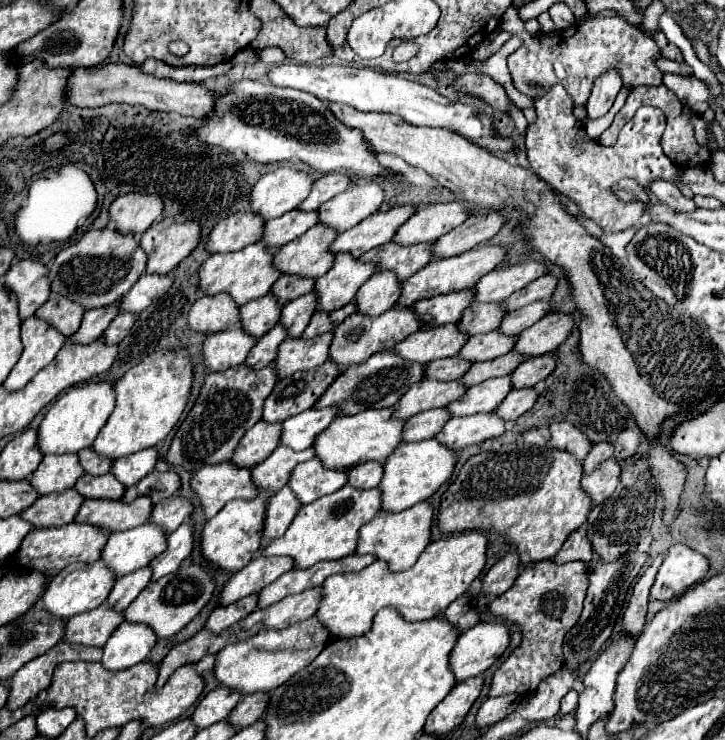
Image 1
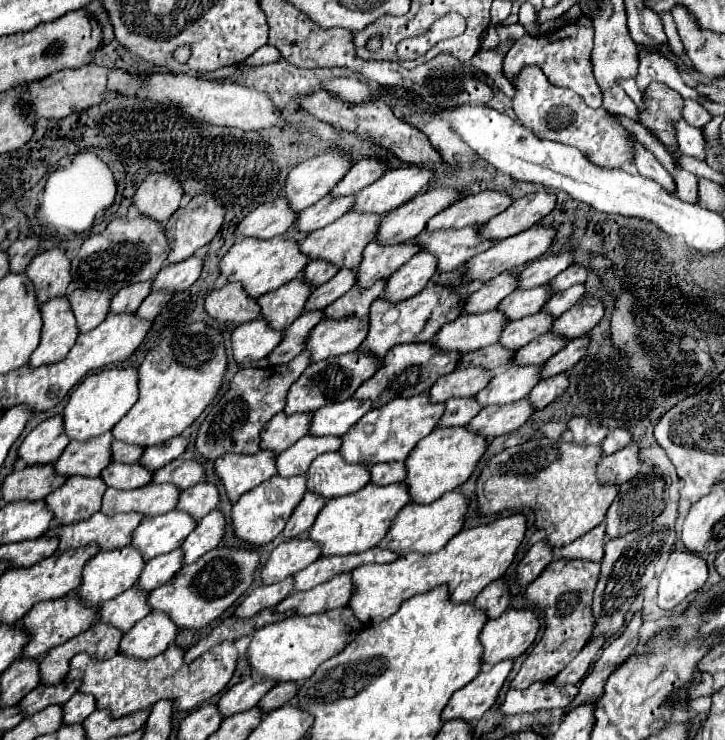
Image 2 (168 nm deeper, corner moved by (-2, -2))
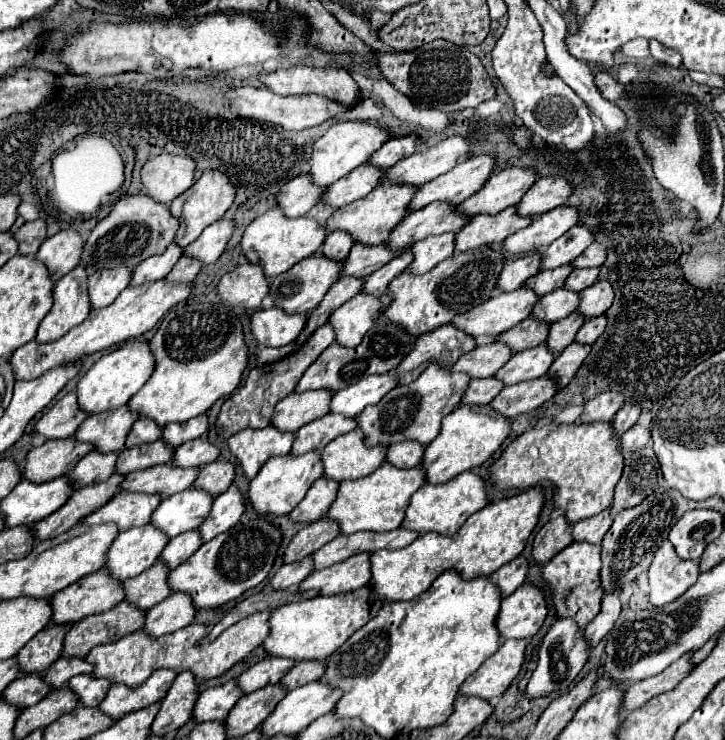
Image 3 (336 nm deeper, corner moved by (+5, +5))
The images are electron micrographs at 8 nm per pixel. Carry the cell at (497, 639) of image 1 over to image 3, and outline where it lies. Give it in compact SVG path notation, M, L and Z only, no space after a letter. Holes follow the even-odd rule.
M525 582L511 596L503 598L497 616L497 630L501 640L533 638L547 618L547 602L541 586Z

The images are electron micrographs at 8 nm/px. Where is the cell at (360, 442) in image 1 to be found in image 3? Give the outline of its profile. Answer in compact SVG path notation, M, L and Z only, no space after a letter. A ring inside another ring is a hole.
M429 366L415 382L407 386L393 388L379 404L367 406L359 416L359 426L365 432L367 444L385 444L391 446L395 442L417 440L431 442L439 434L441 420L461 404L463 394L471 382L471 376L463 372L453 372L445 366Z

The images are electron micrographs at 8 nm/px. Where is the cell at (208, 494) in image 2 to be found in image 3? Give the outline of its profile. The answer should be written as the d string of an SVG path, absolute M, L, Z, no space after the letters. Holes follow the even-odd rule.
M215 460L201 468L201 472L195 480L195 486L201 486L207 492L211 490L211 494L219 496L231 486L233 478L235 478L235 464L231 464L227 460Z

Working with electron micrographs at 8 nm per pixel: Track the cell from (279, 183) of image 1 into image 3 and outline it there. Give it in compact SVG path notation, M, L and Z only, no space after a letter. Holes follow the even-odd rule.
M337 122L327 130L323 138L315 142L315 150L309 162L311 164L309 174L313 176L313 182L319 186L329 186L331 182L337 182L357 166L365 164L371 158L371 154L375 154L375 150L379 150L379 146L383 146L391 136L393 132L387 126L369 122Z

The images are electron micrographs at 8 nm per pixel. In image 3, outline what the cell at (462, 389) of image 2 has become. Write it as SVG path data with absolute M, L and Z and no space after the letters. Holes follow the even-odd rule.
M493 342L487 346L477 346L469 354L463 354L451 370L465 372L471 378L487 378L493 376L503 364L507 364L511 356L513 350L507 344Z

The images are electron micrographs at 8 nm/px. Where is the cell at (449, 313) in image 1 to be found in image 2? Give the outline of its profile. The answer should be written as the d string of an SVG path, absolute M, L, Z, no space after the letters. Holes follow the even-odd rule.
M502 273L486 283L478 291L468 293L466 305L462 305L462 313L486 313L494 311L498 303L508 297L516 289L516 275L514 273Z

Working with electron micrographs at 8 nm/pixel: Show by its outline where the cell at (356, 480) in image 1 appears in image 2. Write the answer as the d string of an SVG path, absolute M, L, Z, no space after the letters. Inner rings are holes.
M392 461L392 463L378 463L370 467L370 483L374 485L390 485L390 483L400 483L406 477L404 463Z

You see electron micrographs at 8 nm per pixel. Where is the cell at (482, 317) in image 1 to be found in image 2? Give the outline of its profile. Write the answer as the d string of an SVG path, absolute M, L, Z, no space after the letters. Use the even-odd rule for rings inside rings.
M546 285L528 289L528 291L516 289L514 293L510 293L510 297L502 299L496 309L506 317L506 321L516 321L526 315L538 313L548 299L550 299L550 293L548 293Z

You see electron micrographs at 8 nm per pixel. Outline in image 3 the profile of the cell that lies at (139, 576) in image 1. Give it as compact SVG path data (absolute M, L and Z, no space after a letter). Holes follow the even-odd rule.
M191 530L191 532L183 532L175 538L171 538L171 542L165 546L163 554L159 560L167 562L171 568L177 568L181 562L185 562L191 554L195 554L195 550L203 544L203 540L199 538L199 530Z

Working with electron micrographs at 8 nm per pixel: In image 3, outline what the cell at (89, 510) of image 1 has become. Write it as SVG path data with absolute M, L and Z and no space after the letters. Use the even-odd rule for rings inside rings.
M159 464L147 470L137 470L127 474L123 482L123 490L131 492L147 492L147 494L161 494L161 498L167 498L171 494L183 492L193 486L195 478L199 474L199 468L179 468L167 464Z

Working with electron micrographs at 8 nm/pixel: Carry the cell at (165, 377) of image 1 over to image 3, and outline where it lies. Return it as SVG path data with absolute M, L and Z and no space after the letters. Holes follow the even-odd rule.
M197 302L177 304L163 316L159 330L155 332L149 344L157 360L155 372L149 378L149 382L129 400L129 406L133 412L139 412L141 418L153 418L161 426L167 426L169 422L185 422L193 416L199 416L207 412L219 398L231 396L235 388L241 384L249 360L249 350L243 340L243 326L239 322L239 312L227 304L197 304ZM203 338L213 338L213 344L203 344Z

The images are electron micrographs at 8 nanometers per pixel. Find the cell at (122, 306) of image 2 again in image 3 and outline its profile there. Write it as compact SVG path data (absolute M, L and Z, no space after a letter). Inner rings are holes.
M173 242L171 246L167 246L167 250L165 250L163 254L157 254L157 256L153 256L153 258L143 260L143 262L135 268L131 284L137 286L137 284L143 284L143 282L155 282L155 280L165 278L165 276L171 272L171 268L175 266L175 262L183 256L183 250L185 250L185 248L181 248L179 244Z

